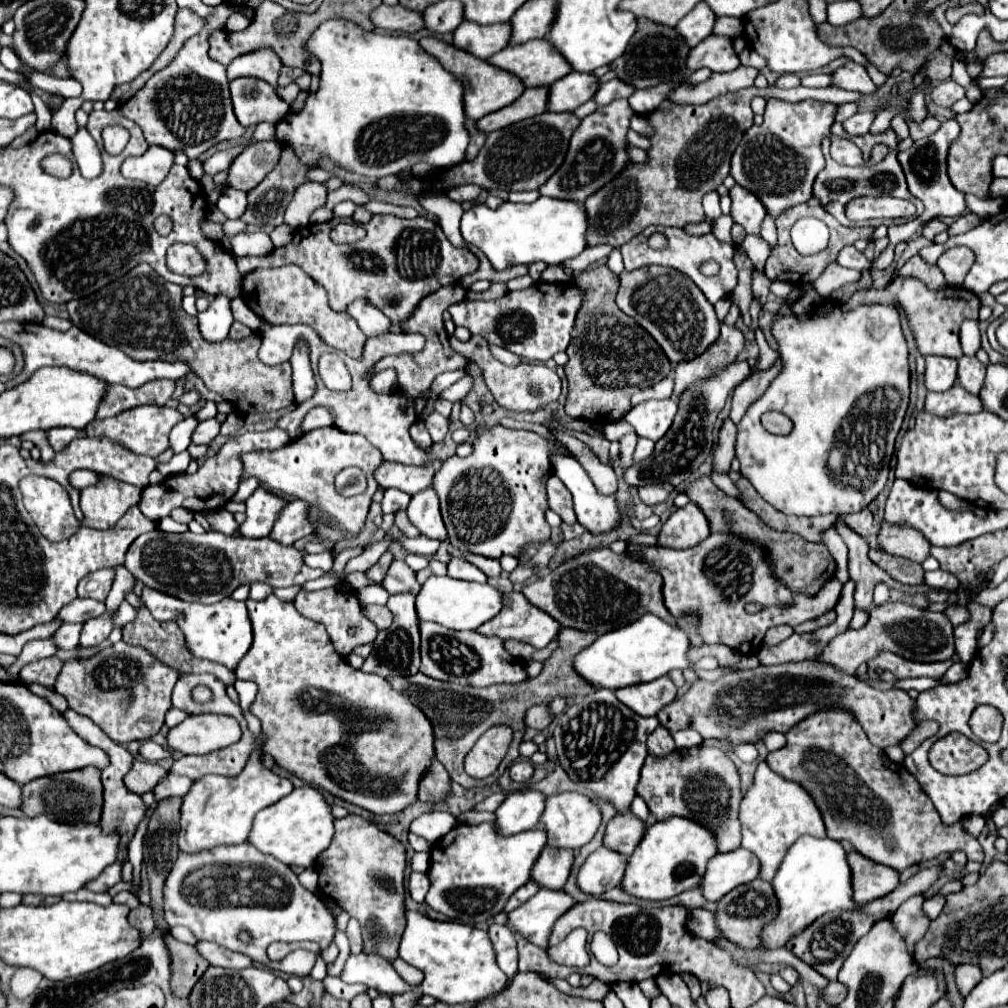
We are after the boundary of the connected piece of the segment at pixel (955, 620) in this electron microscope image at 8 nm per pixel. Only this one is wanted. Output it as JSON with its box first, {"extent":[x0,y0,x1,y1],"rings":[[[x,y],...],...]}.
{"extent":[944,605,969,627],"rings":[[[952,605],[944,612],[954,627],[965,623],[969,619],[969,613],[966,607]]]}

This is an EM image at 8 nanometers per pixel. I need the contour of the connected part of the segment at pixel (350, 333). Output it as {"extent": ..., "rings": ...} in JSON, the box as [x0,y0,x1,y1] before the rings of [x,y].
{"extent":[242,265,366,357],"rings":[[[286,265],[278,269],[256,269],[242,279],[242,299],[248,307],[270,325],[296,325],[304,323],[318,331],[326,345],[348,353],[350,357],[360,357],[366,335],[358,329],[356,321],[348,313],[336,313],[328,305],[326,289],[322,289],[310,275],[306,275],[296,265]]]}

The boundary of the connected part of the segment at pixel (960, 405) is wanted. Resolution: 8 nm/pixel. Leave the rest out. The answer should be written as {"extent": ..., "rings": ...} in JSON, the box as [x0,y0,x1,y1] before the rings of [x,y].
{"extent":[924,383,982,417],"rings":[[[954,383],[950,391],[928,393],[924,411],[934,413],[938,417],[956,415],[956,413],[978,413],[982,411],[982,403],[976,395],[966,393],[960,383]]]}

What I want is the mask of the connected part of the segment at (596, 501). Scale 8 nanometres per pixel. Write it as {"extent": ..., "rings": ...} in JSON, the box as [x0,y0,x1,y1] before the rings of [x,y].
{"extent":[550,451,624,533],"rings":[[[554,451],[554,453],[550,453],[550,463],[554,465],[554,475],[558,475],[562,479],[562,483],[570,489],[570,493],[574,497],[576,517],[590,533],[604,533],[604,531],[612,531],[614,527],[618,527],[618,523],[624,519],[624,513],[616,505],[614,495],[608,495],[608,497],[598,495],[592,481],[590,481],[590,477],[586,475],[584,467],[574,457],[568,457],[568,455],[562,455],[562,453]]]}

